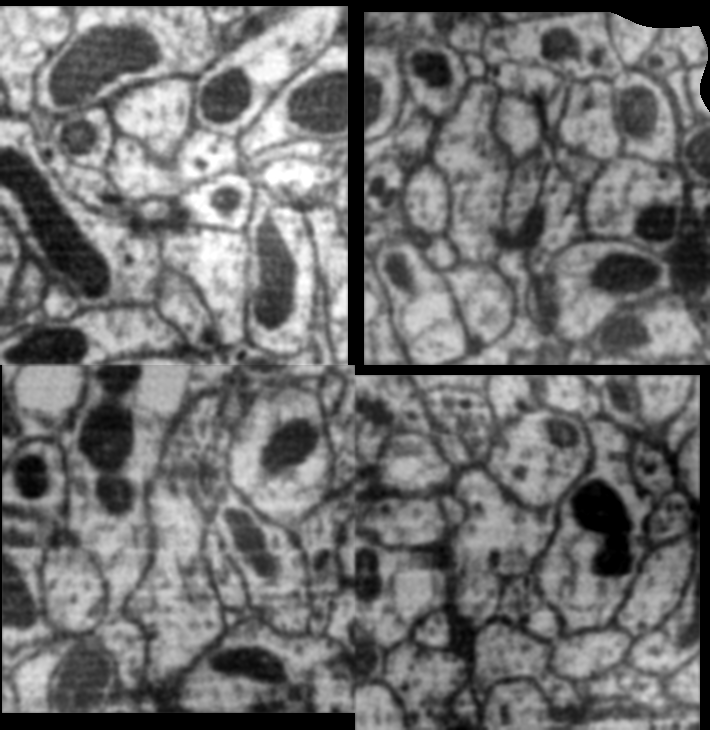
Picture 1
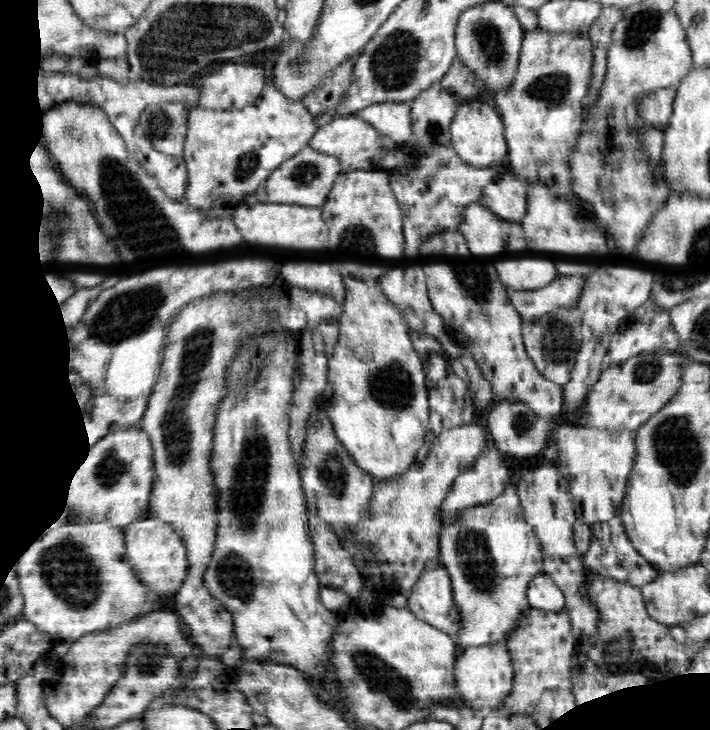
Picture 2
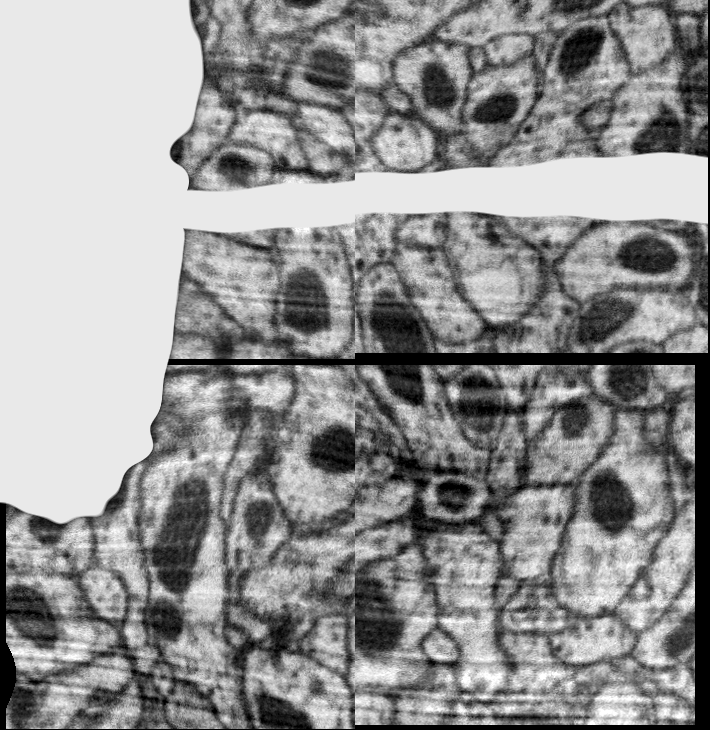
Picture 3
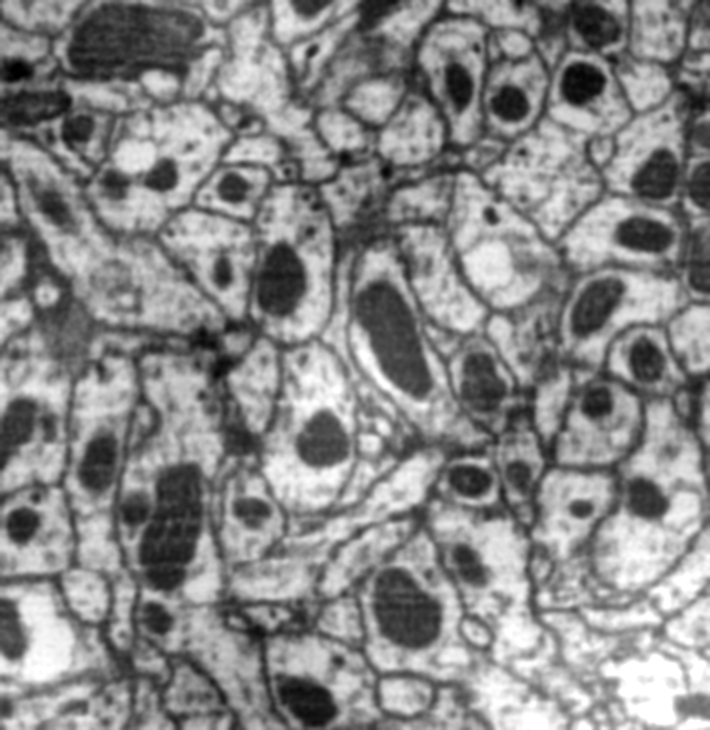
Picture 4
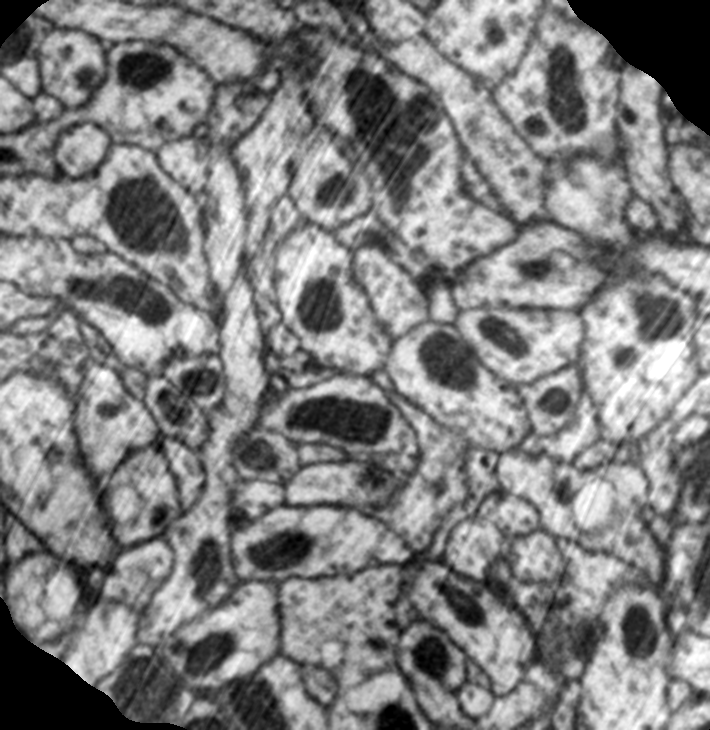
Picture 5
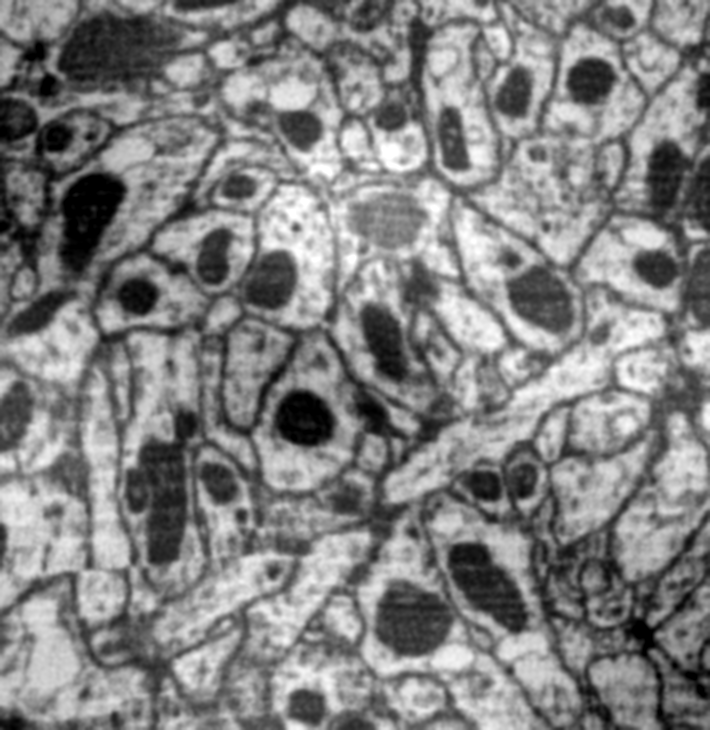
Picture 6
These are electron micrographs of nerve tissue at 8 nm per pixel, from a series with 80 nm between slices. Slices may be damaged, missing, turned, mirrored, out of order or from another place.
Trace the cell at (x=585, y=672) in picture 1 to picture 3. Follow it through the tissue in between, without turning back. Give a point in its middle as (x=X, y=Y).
(x=603, y=638)

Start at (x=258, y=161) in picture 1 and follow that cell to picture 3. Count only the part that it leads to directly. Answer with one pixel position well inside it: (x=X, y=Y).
(x=331, y=127)

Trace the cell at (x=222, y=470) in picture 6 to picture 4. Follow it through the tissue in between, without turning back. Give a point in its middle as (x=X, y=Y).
(x=254, y=523)

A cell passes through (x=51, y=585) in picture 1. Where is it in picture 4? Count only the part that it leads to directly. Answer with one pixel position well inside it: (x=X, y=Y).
(x=88, y=593)

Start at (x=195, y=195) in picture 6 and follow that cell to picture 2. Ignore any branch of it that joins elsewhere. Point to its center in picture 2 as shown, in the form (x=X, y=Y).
(x=359, y=145)

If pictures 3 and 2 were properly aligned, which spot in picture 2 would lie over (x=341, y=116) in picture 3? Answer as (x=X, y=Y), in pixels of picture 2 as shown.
(x=405, y=104)

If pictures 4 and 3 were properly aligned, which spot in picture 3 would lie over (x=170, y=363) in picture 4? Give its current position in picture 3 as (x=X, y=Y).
(x=182, y=372)

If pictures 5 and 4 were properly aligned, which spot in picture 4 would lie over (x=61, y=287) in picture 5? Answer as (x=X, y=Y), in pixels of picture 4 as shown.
(x=533, y=619)

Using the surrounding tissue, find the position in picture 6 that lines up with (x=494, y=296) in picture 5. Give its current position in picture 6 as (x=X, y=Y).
(x=182, y=294)

